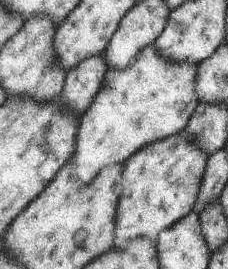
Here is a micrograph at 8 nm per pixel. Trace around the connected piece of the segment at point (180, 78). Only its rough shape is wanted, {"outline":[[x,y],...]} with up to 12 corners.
{"outline":[[144,47],[79,119],[76,181],[185,131],[194,63]]}

